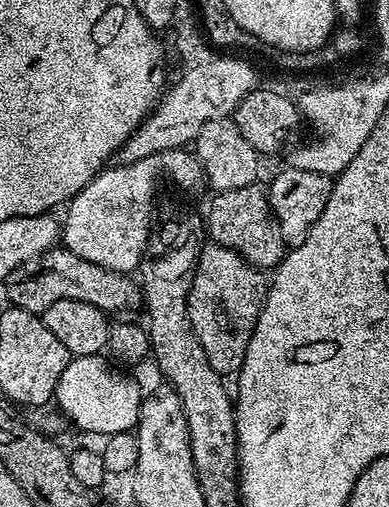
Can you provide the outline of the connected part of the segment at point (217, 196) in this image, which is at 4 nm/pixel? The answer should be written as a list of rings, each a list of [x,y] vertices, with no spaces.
[[[263,184],[234,187],[234,191],[213,192],[208,205],[206,233],[215,244],[230,247],[261,271],[275,270],[284,258],[286,246],[282,227],[268,202],[268,191]]]

